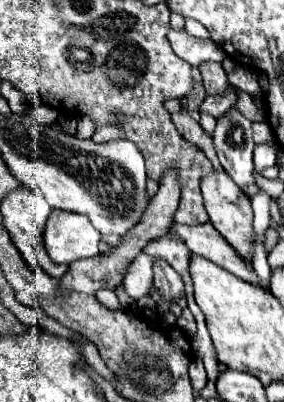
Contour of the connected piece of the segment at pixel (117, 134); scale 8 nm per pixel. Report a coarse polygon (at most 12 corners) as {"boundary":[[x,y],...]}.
{"boundary":[[106,125],[95,131],[91,139],[103,143],[124,138],[124,130]]}

